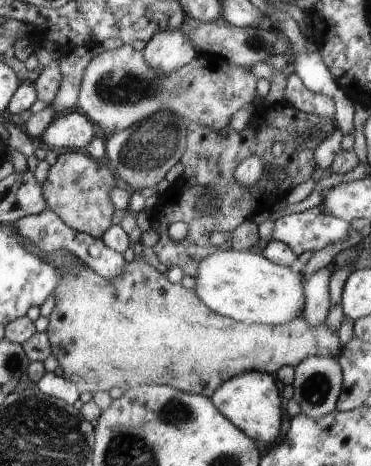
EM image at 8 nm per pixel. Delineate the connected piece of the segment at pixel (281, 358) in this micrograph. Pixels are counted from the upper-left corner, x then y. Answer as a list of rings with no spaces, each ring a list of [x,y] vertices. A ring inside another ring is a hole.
[[[140,257],[126,263],[125,272],[120,277],[114,279],[103,278],[102,275],[97,274],[94,270],[85,267],[83,264],[79,266],[79,274],[77,276],[67,274],[64,270],[64,277],[60,281],[59,286],[57,286],[56,293],[53,295],[56,298],[56,306],[48,316],[49,324],[46,329],[51,354],[58,358],[61,370],[63,370],[62,377],[72,382],[79,389],[80,393],[87,391],[95,393],[98,390],[106,390],[109,392],[114,386],[126,391],[141,385],[167,385],[186,393],[203,395],[204,397],[210,398],[211,394],[215,393],[225,381],[229,381],[230,378],[238,374],[243,374],[243,372],[261,371],[263,373],[275,374],[283,366],[297,366],[308,356],[317,355],[335,359],[342,353],[343,345],[339,343],[338,334],[330,331],[325,321],[319,326],[310,327],[306,319],[302,317],[302,314],[286,322],[285,325],[271,326],[236,321],[227,315],[220,315],[217,311],[211,310],[198,297],[198,293],[195,290],[188,290],[181,283],[171,283],[167,279],[166,274],[160,273],[155,267],[149,265],[149,263]]]

